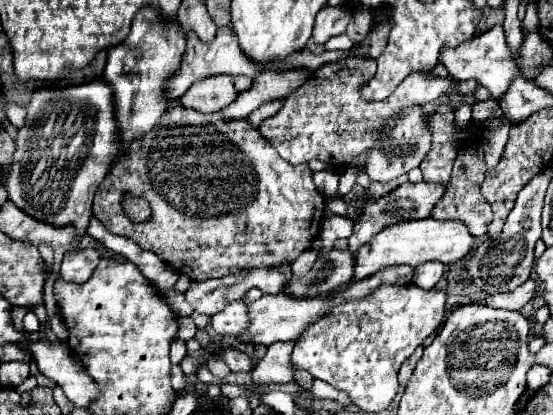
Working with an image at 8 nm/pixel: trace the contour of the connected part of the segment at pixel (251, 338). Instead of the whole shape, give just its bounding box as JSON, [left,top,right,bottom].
[239,266,413,346]

